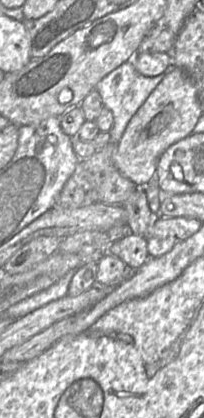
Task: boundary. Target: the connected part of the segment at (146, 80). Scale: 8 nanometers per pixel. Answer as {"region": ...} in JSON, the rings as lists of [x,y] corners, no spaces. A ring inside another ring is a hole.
{"region":[[[174,60],[164,73],[148,77],[138,72],[132,61],[127,61],[97,83],[95,90],[100,93],[104,107],[114,116],[109,131],[111,143],[120,140],[130,119],[173,67]]]}

